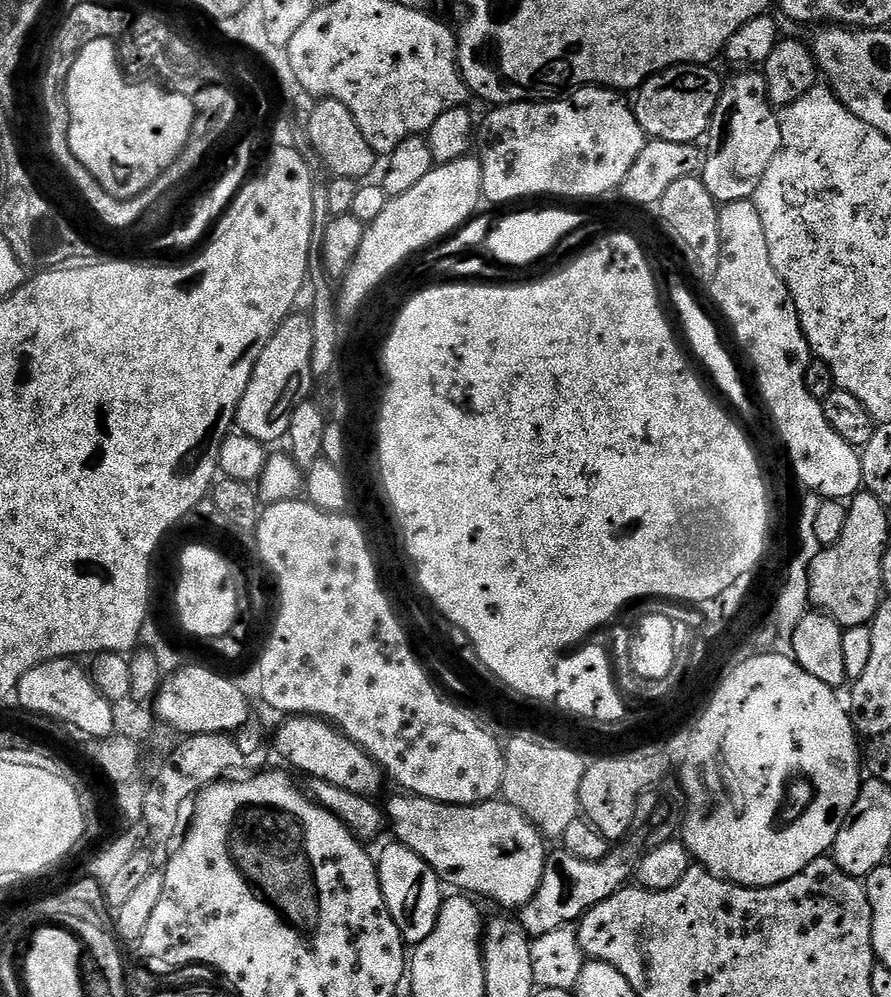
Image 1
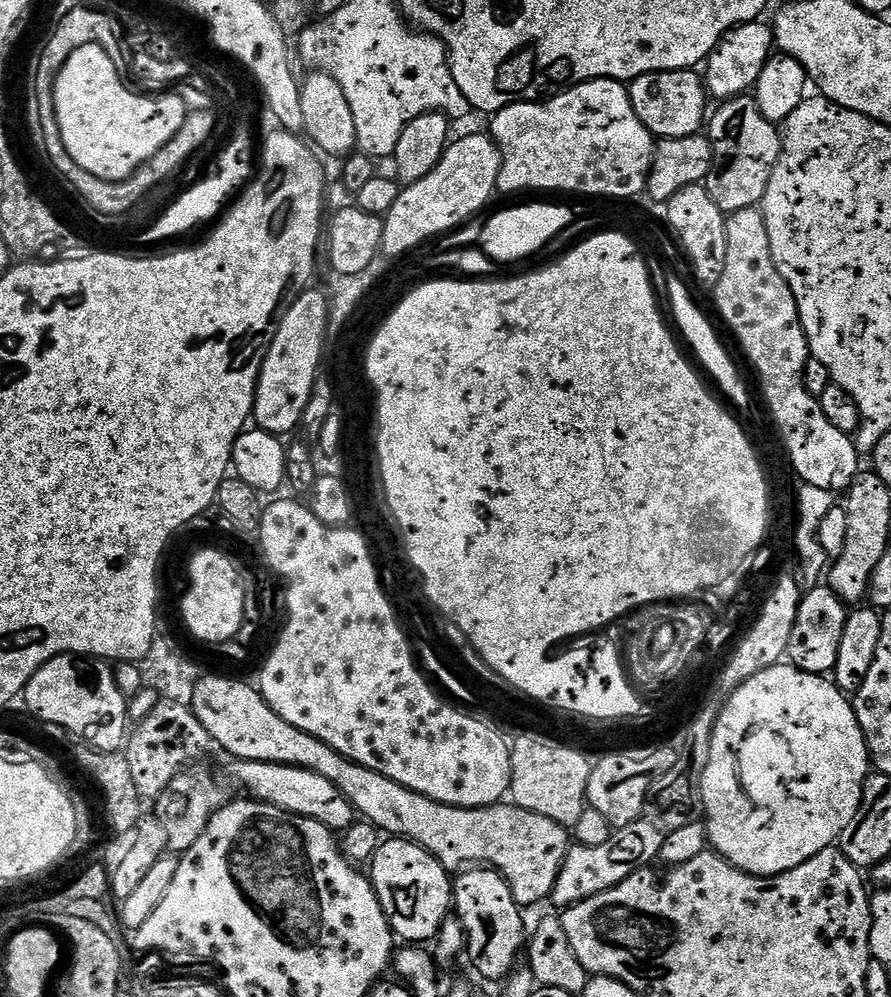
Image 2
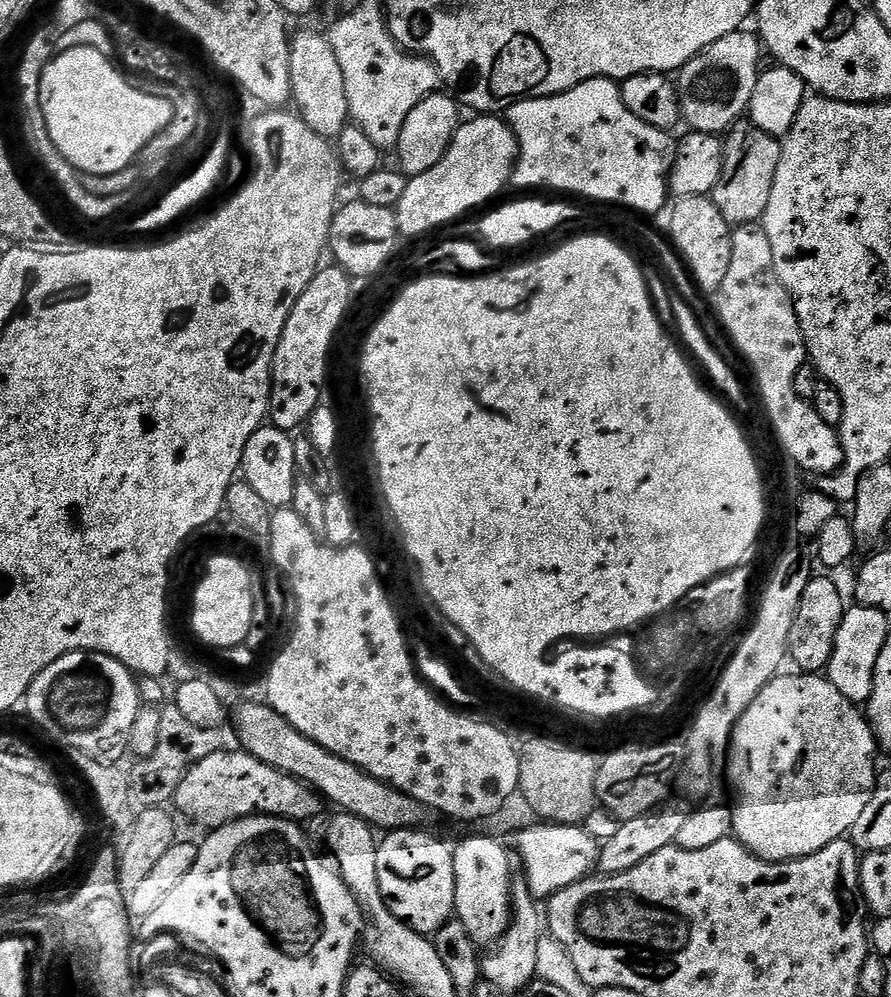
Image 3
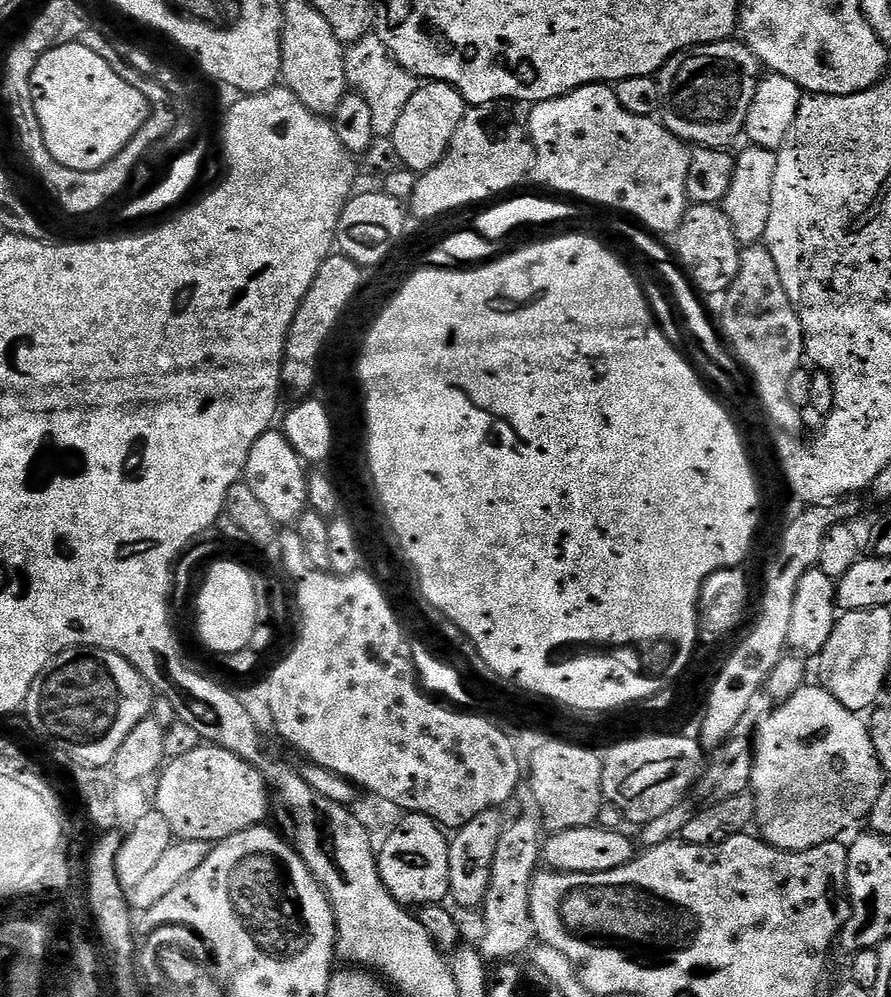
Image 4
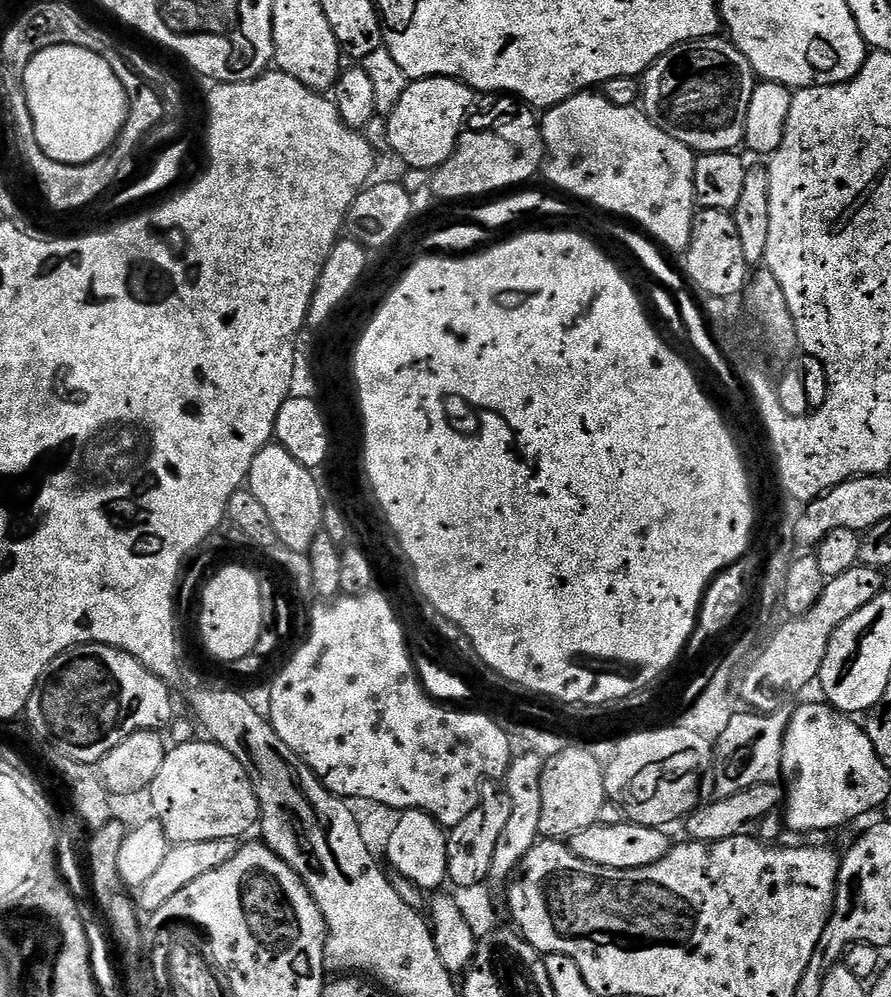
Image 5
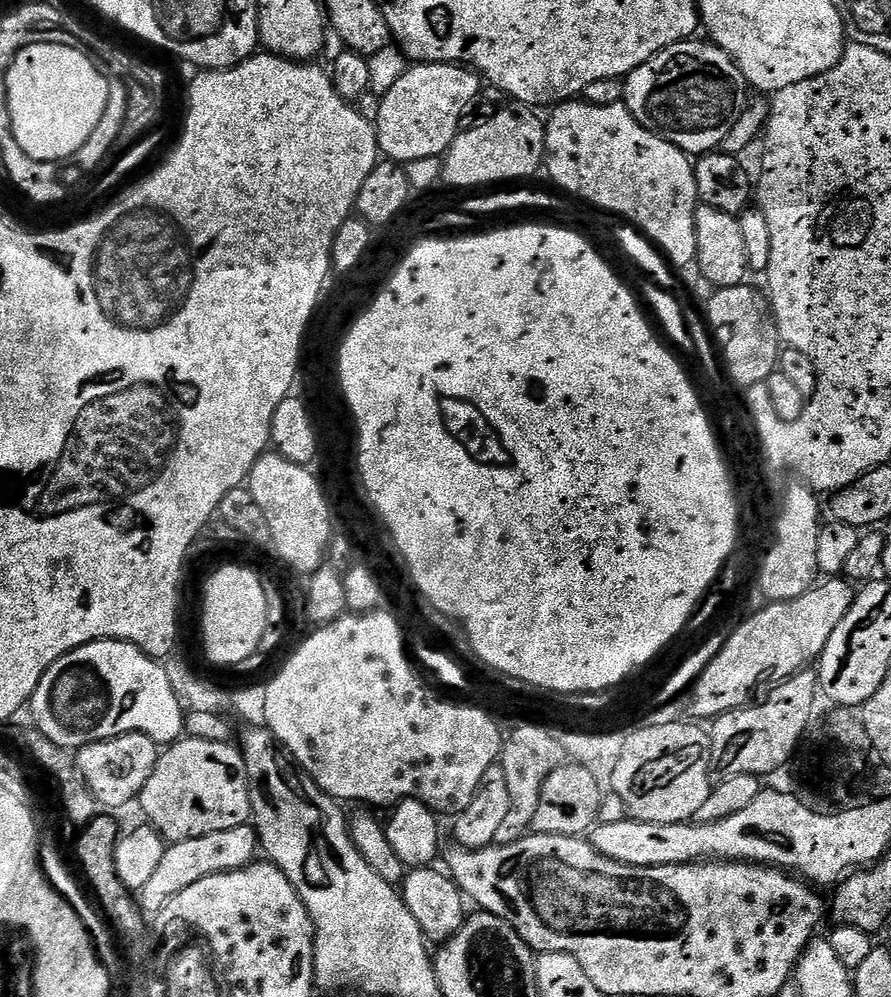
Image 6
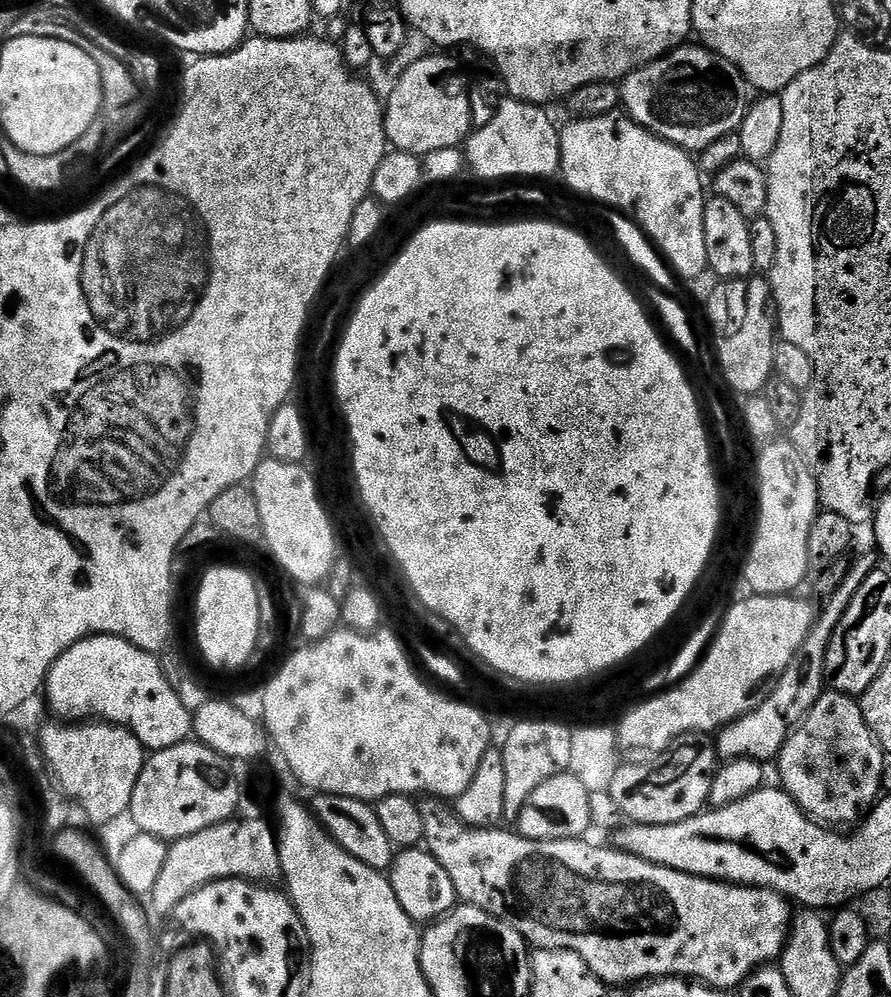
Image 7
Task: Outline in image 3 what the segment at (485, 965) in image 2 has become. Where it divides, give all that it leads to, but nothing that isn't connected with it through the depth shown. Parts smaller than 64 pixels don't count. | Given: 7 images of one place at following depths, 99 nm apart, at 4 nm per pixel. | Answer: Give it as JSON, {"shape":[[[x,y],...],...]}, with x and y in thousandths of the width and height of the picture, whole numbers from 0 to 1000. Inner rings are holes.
{"shape":[[[525,839],[516,848],[507,851],[510,861],[511,922],[523,929],[523,937],[540,952],[547,953],[558,947],[568,937],[575,924],[575,867],[570,855],[557,843],[548,839]]]}

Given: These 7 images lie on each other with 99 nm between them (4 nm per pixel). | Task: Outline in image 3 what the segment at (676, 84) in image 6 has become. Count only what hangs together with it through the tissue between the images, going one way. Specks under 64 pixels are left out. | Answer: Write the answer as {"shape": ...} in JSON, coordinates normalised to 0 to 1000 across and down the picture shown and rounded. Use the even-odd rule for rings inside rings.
{"shape":[[[840,30],[815,34],[815,38],[788,50],[763,69],[763,114],[767,123],[772,123],[776,131],[813,134],[838,113],[846,86],[855,71],[855,44],[845,33],[844,36]]]}

